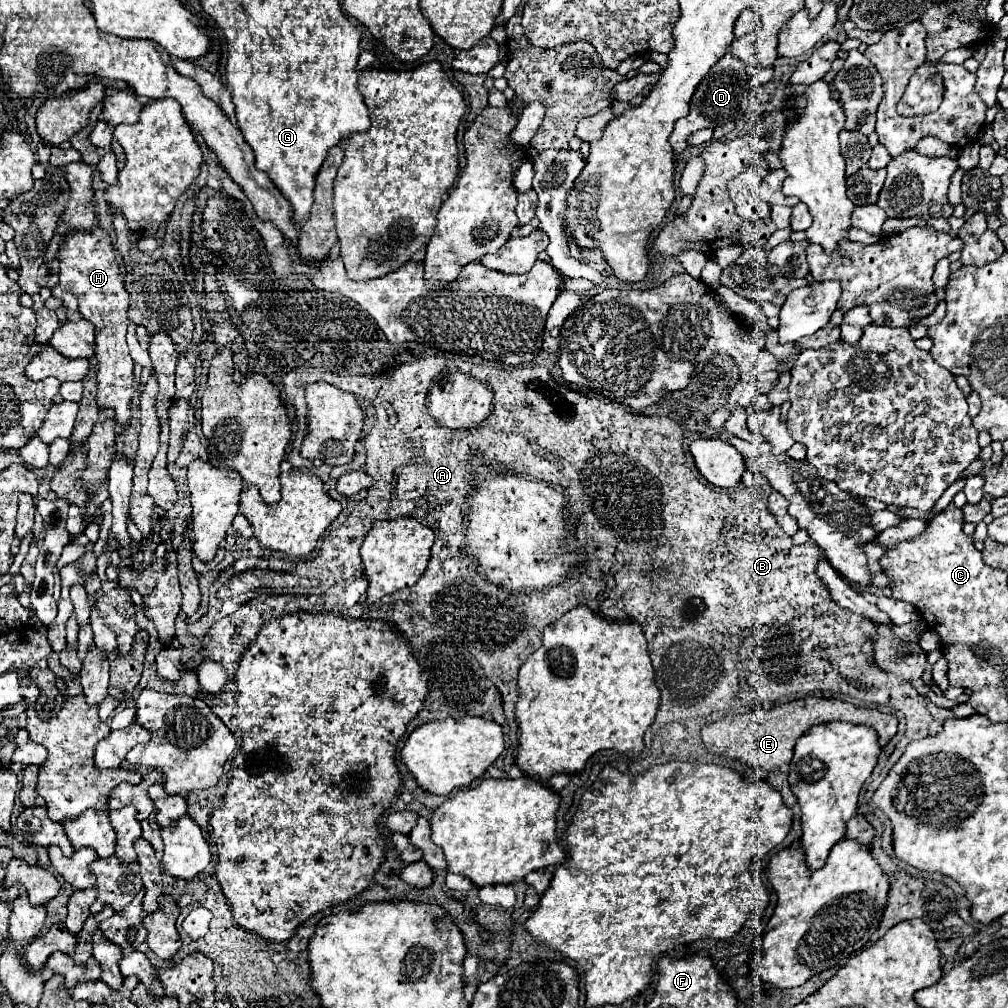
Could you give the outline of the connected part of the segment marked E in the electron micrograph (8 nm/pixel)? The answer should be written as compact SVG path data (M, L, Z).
M807 697L807 699L797 699L791 703L775 705L773 709L765 711L763 707L755 707L747 713L741 715L731 715L723 717L715 723L709 723L701 731L701 739L705 747L719 755L719 757L729 757L737 759L741 763L749 763L753 767L761 767L767 771L781 769L793 759L793 747L795 741L813 725L819 723L829 723L829 721L851 721L859 725L869 725L879 733L879 743L887 745L891 737L897 733L899 719L893 713L885 713L879 709L869 709L869 707L857 707L851 703L845 703L841 699L817 699L817 697Z

